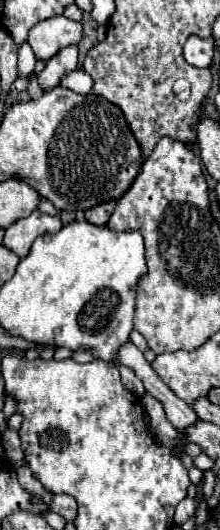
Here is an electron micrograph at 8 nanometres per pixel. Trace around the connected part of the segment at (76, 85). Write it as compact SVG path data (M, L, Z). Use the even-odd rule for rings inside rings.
M75 69L75 71L67 73L67 75L61 79L59 85L65 87L65 89L75 91L75 93L79 93L79 95L89 95L89 93L93 91L93 79L91 79L91 75L87 75L83 69Z

